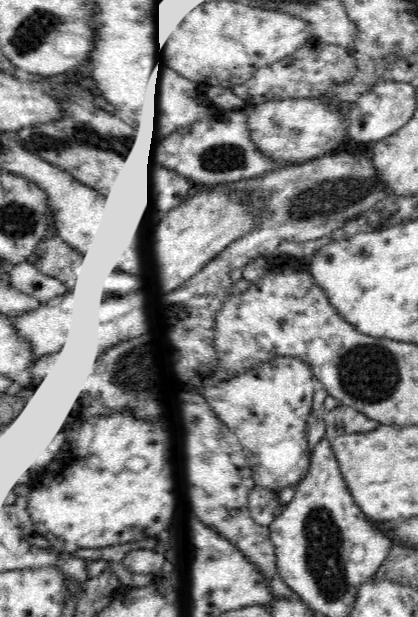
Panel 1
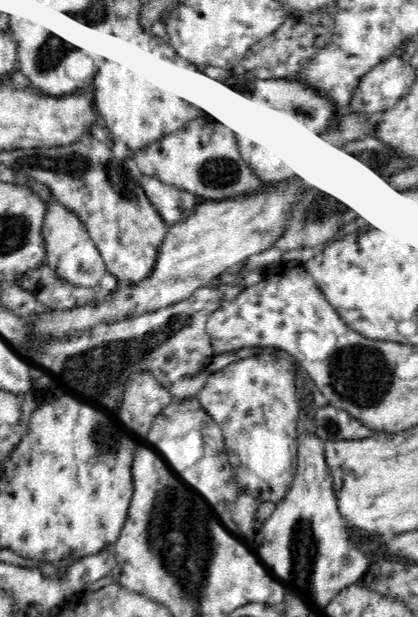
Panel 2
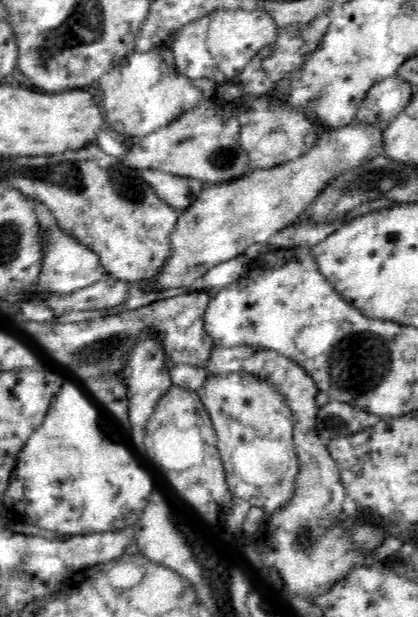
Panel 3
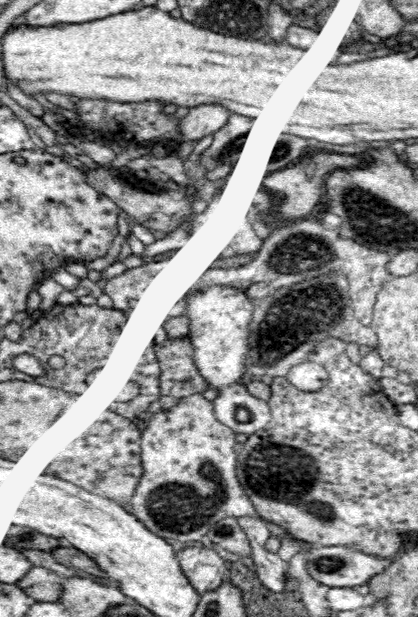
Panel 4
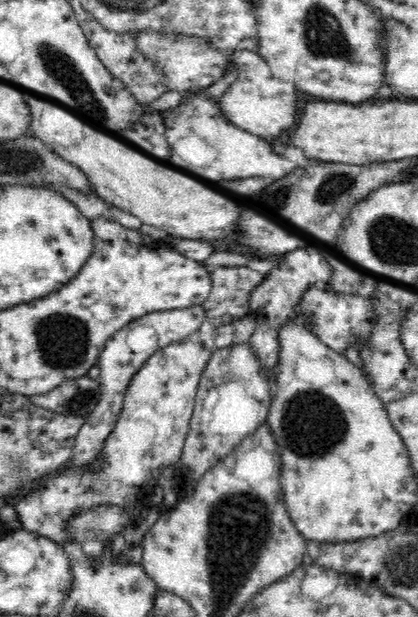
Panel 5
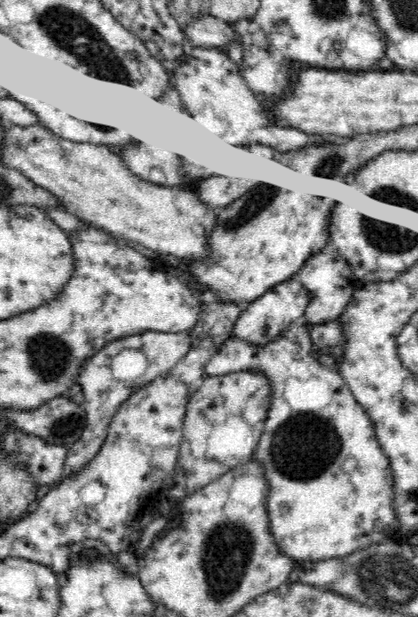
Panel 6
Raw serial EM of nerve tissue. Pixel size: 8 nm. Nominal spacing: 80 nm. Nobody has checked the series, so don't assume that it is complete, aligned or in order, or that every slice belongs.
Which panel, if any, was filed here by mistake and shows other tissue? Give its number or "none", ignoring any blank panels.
4

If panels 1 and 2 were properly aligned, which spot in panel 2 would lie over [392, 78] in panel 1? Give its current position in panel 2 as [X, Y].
[385, 55]

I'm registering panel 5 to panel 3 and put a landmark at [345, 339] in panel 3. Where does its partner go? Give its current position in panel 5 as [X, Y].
[76, 322]

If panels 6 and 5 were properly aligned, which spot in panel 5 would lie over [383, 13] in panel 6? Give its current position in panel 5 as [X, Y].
[377, 41]

